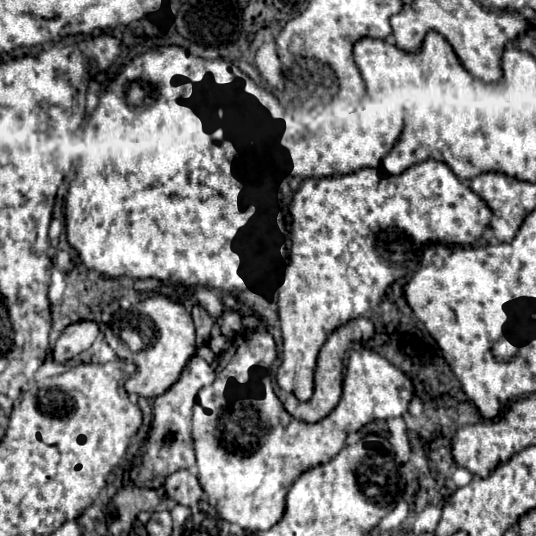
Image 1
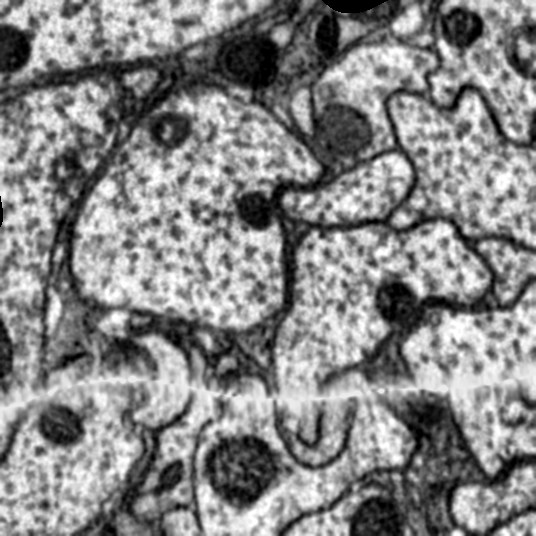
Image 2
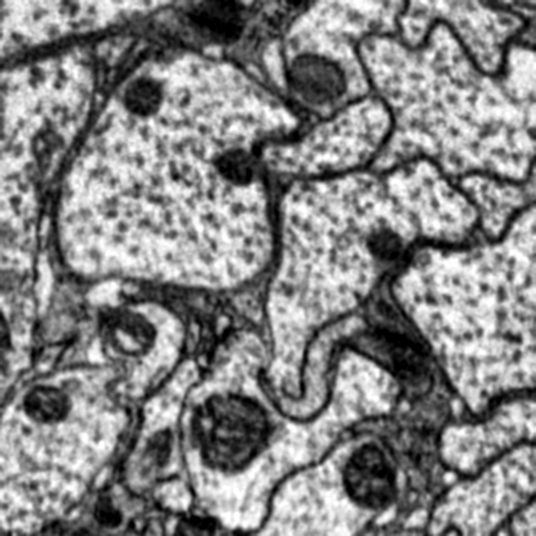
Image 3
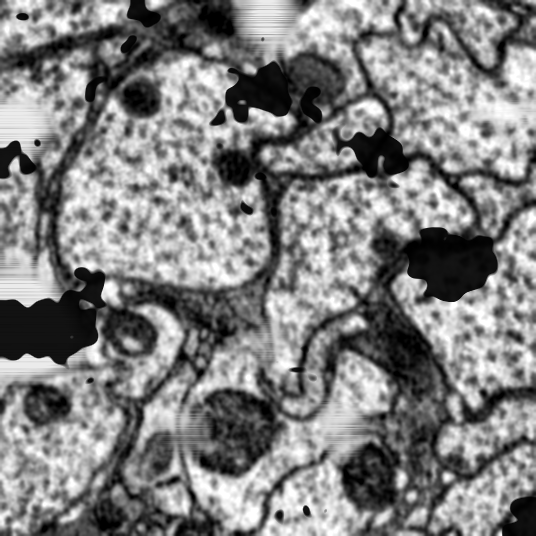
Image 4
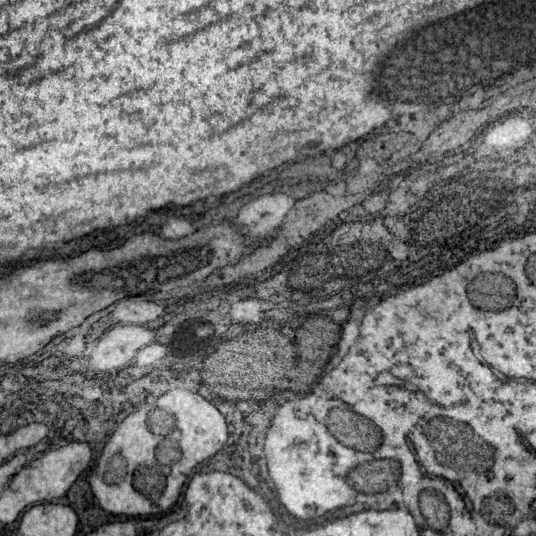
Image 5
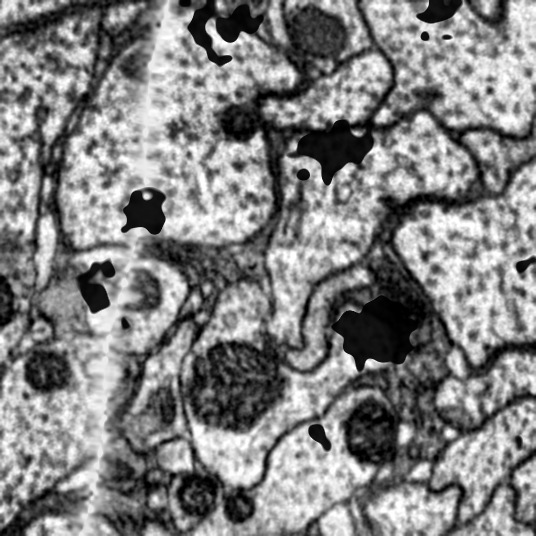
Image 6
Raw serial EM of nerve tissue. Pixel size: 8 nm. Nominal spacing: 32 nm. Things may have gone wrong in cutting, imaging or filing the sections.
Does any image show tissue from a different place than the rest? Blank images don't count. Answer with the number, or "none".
5

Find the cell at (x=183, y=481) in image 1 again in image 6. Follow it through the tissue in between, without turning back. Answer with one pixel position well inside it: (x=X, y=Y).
(x=177, y=458)

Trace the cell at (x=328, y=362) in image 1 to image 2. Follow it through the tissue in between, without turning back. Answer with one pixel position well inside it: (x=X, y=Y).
(x=333, y=435)

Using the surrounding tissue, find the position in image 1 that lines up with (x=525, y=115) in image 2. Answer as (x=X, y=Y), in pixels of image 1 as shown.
(x=490, y=49)

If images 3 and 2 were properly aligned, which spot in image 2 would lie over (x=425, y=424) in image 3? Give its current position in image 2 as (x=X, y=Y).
(x=436, y=480)

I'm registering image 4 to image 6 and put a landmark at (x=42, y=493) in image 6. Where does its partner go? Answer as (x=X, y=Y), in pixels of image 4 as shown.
(x=41, y=527)

